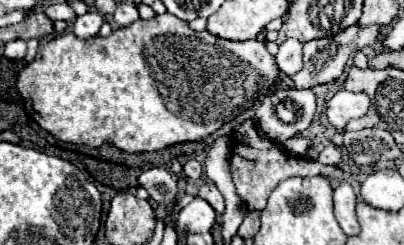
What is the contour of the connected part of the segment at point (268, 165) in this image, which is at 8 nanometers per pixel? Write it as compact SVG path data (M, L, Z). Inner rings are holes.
M246 120L244 124L236 126L232 130L232 136L236 136L234 148L232 148L232 160L230 160L230 174L236 188L236 194L240 196L242 204L248 210L264 210L266 200L270 192L278 186L278 182L292 178L292 176L324 176L324 178L336 178L342 180L344 172L338 166L324 166L318 160L290 156L280 144L270 142L266 136L262 136L254 124L254 120Z

